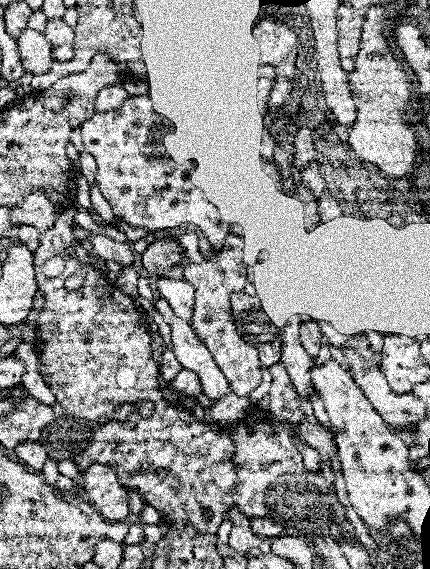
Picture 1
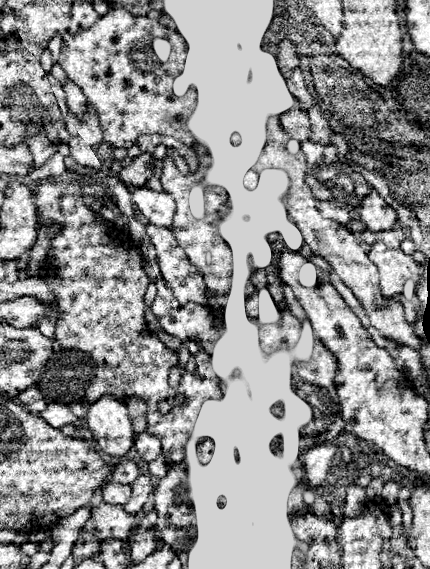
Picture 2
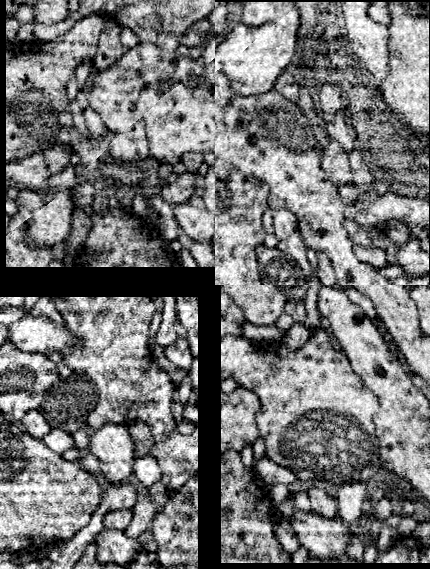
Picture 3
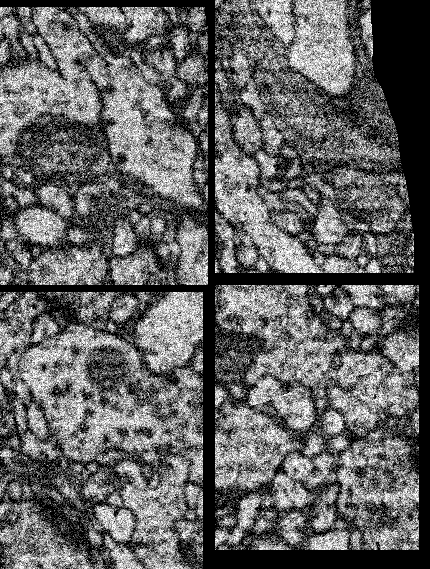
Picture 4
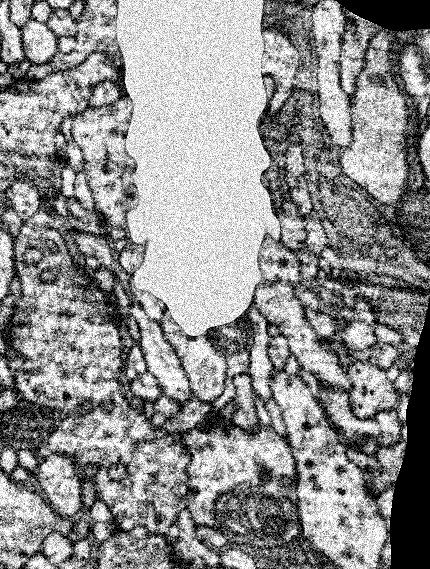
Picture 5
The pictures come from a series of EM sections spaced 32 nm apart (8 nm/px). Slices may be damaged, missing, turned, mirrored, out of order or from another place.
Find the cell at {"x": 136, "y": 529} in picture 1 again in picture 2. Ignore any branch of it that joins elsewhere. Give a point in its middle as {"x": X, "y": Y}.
{"x": 128, "y": 472}

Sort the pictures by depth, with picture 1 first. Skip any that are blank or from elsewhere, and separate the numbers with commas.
1, 5, 4, 2, 3

